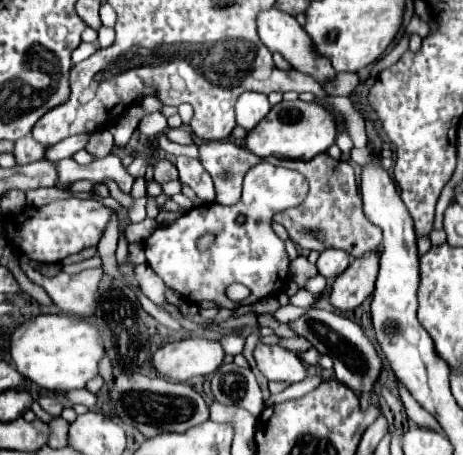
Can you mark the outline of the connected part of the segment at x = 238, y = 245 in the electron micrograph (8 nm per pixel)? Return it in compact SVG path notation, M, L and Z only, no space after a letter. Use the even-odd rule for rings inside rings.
M267 161L251 167L245 175L245 183L243 183L243 197L237 205L233 207L225 207L225 205L219 205L219 203L203 203L201 207L193 207L191 211L183 213L179 219L175 219L173 223L169 225L159 225L153 235L145 241L145 255L147 255L147 263L149 267L163 279L163 283L167 287L171 287L173 291L177 291L185 301L189 303L195 303L199 305L201 301L211 301L215 303L219 309L235 309L235 301L231 301L227 295L225 295L225 289L231 285L231 283L243 283L245 287L251 289L251 295L245 299L245 303L257 303L259 299L271 295L271 293L277 293L285 287L287 283L287 267L289 267L289 257L287 257L287 251L285 251L285 245L283 241L277 237L277 233L273 231L271 227L271 217L275 211L279 209L287 209L287 207L293 207L293 205L299 205L305 195L307 195L307 181L301 173L297 171L291 171L291 169L285 169L285 167L277 167L277 165L271 165ZM243 215L245 217L245 223L243 225L237 225L235 219ZM203 233L215 233L217 235L217 241L215 245L207 251L207 253L199 253L197 249L197 239L203 235Z

